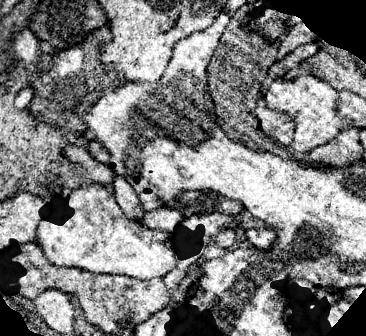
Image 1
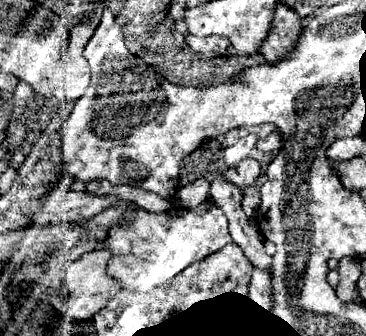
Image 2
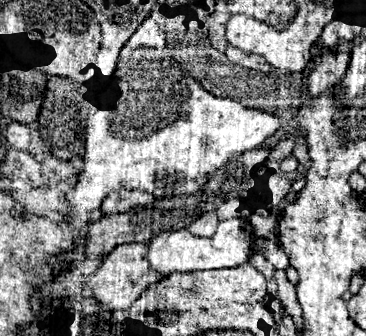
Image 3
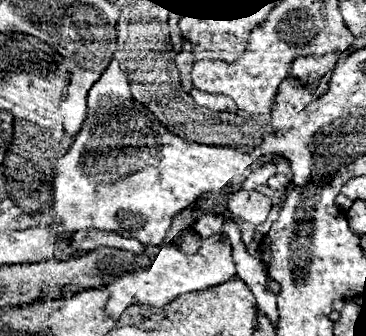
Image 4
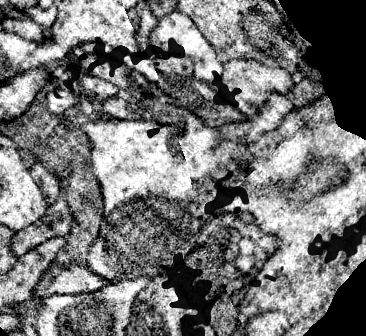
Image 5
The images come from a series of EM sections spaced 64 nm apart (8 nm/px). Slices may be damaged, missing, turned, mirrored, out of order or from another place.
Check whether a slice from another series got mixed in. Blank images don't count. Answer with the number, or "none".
none

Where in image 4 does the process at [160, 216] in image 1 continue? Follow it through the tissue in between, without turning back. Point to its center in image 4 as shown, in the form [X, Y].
[212, 224]

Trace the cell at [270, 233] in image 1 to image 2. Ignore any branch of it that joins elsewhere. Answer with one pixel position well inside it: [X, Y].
[272, 143]

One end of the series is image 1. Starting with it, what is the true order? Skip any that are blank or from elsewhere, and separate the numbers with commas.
1, 2, 4, 3, 5

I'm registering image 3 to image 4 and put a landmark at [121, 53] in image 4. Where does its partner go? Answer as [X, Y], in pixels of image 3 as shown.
[153, 7]

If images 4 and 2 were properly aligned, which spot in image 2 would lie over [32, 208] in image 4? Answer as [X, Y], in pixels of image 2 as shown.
[42, 171]

